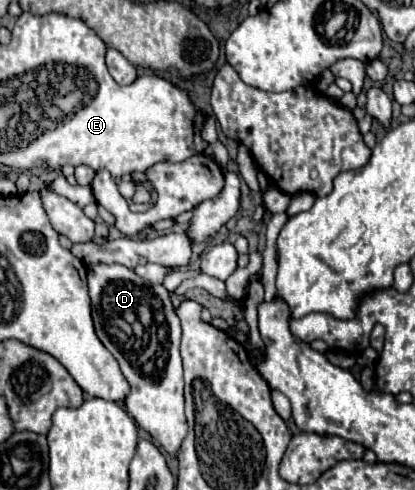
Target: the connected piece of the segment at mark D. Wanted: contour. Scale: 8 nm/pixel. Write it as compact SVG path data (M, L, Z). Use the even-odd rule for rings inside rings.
M119 264L89 266L87 278L95 332L119 362L131 386L131 394L125 400L127 414L151 434L163 452L177 456L187 436L187 420L183 412L183 368L179 356L181 326L179 318L175 318L171 294L163 286L153 286Z

